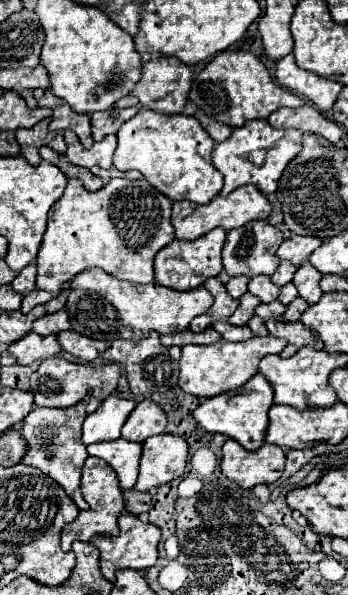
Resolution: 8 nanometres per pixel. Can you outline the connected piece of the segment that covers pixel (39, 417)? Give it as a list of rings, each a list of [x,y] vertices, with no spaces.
[[[79,402],[71,408],[35,408],[21,424],[21,436],[27,440],[27,452],[23,456],[23,464],[35,466],[43,470],[49,478],[59,482],[61,488],[65,488],[67,496],[77,504],[79,510],[87,510],[87,502],[81,496],[81,468],[85,458],[89,456],[81,442],[81,424],[85,420],[85,402]]]

